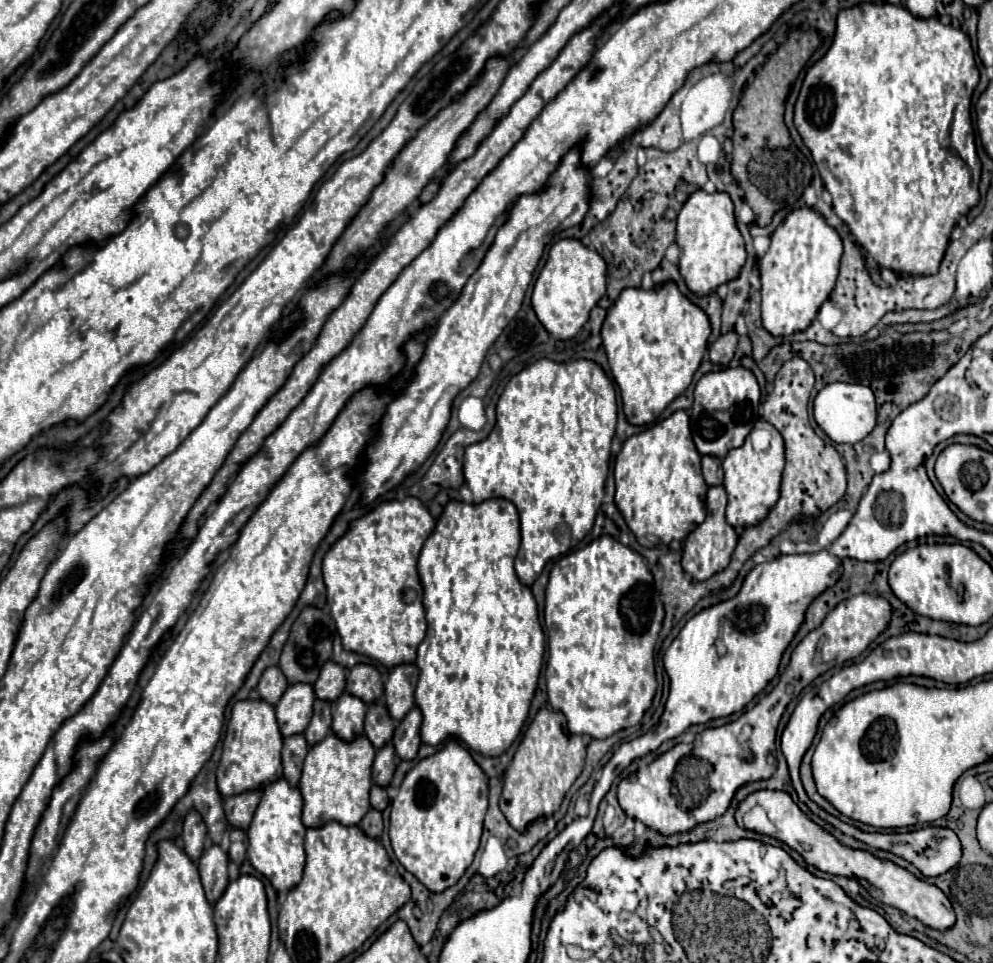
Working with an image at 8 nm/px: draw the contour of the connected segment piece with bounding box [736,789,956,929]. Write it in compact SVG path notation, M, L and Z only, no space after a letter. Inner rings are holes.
M762 789L756 793L750 793L744 801L740 801L738 809L736 809L736 821L742 821L742 815L748 813L754 805L762 805L768 811L770 821L774 823L776 831L772 837L776 837L778 841L784 841L786 845L790 845L794 851L798 851L808 865L818 867L824 873L830 875L844 875L844 877L856 877L856 879L864 879L864 887L866 891L880 903L892 905L900 911L904 911L910 917L916 917L918 921L922 921L928 927L934 929L948 929L954 925L956 915L952 909L952 903L948 901L948 897L936 887L930 885L922 879L918 879L914 873L910 873L908 869L892 863L892 861L884 861L874 857L868 851L862 849L852 849L842 845L832 833L824 831L820 825L816 825L812 819L806 817L806 813L792 801L792 797L786 791L770 791L770 789Z

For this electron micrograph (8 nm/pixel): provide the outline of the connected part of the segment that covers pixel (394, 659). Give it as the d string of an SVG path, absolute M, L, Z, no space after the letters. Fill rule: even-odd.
M406 497L404 501L382 501L366 515L354 519L348 525L348 531L328 549L324 555L322 571L328 589L330 613L336 621L344 649L368 655L386 667L416 661L416 649L426 635L426 611L422 605L424 589L416 565L420 549L432 531L434 517L420 499Z

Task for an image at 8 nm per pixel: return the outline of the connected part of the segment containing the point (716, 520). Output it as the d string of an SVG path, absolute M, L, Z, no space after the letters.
M712 485L706 495L706 519L686 537L682 547L682 567L696 581L704 581L712 577L714 573L722 571L730 563L730 555L736 547L738 535L734 527L726 523L724 509L726 509L726 491L722 485Z

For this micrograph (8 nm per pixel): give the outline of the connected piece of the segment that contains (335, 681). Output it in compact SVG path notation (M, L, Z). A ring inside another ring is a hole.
M328 661L322 667L322 673L318 677L318 681L314 683L314 693L318 695L318 699L326 699L326 701L334 701L344 693L344 667Z

